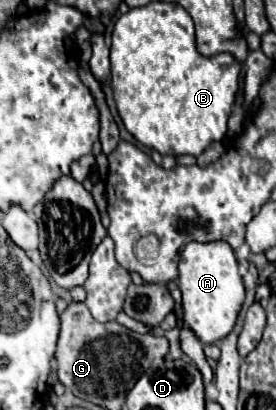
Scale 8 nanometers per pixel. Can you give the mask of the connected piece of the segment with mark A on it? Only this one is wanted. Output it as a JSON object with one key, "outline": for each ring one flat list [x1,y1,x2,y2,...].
{"outline":[[191,241,179,259,179,289,183,293,185,325,189,325,201,343,215,343,223,339,235,325,237,313,245,299,241,275,233,247,227,241]]}

